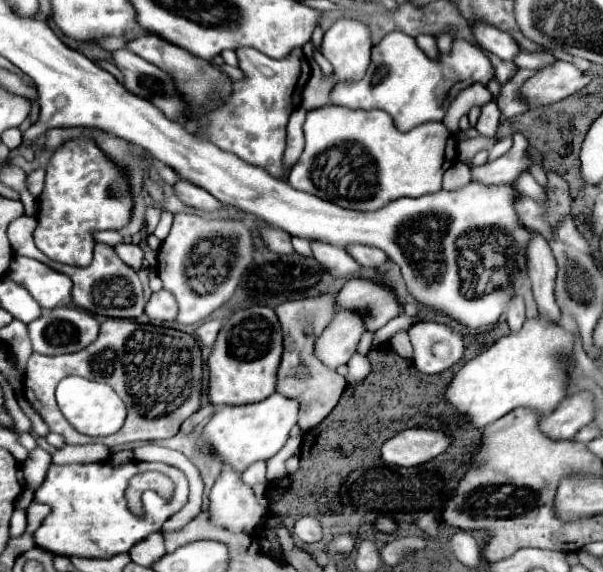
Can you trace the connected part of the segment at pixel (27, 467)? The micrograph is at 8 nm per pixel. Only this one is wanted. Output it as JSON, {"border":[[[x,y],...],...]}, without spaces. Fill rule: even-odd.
{"border":[[[36,447],[34,451],[30,451],[30,457],[24,461],[24,467],[22,467],[24,469],[26,487],[30,491],[36,491],[44,483],[50,463],[52,463],[52,459],[50,459],[50,455],[44,449]]]}

